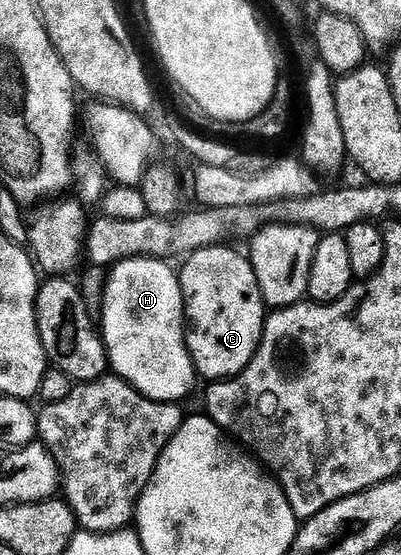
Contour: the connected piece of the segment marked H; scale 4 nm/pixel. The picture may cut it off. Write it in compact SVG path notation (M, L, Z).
M135 256L133 260L121 260L109 269L110 281L106 284L106 293L102 296L102 320L100 316L100 335L102 343L106 345L106 355L109 367L113 375L127 380L141 396L146 396L150 400L161 400L163 402L182 402L182 399L194 388L196 373L194 363L190 357L190 351L186 345L186 333L188 331L188 321L186 318L186 299L182 296L182 281L179 273L169 268L167 261L162 258L147 258L145 256Z

